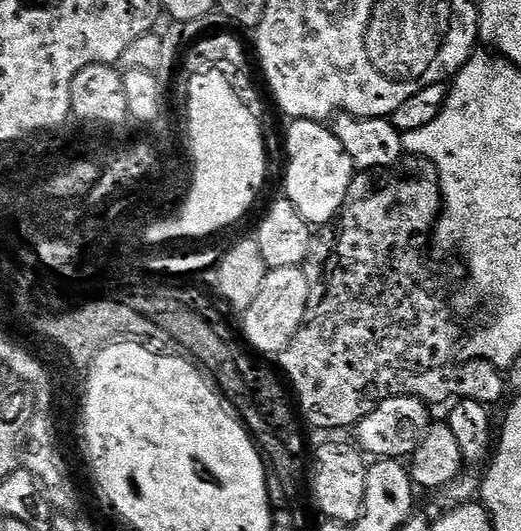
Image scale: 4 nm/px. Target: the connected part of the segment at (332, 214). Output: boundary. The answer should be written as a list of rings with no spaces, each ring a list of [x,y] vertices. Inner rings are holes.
[[[293,120],[288,129],[288,170],[284,173],[287,200],[294,203],[298,215],[313,227],[324,227],[336,220],[346,191],[354,176],[350,155],[327,124],[318,121]]]

